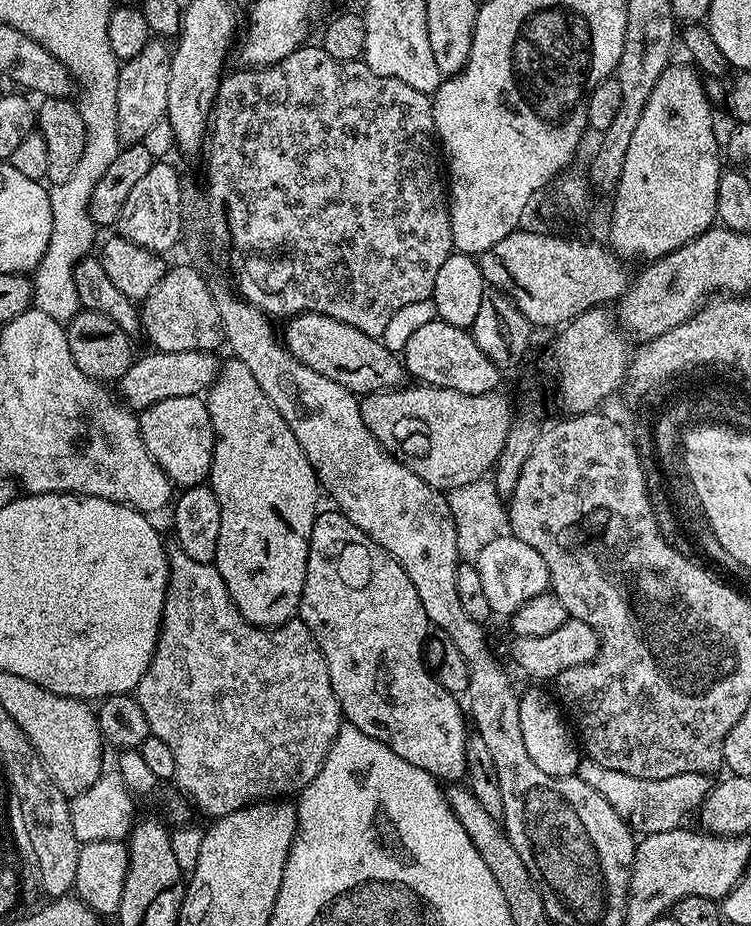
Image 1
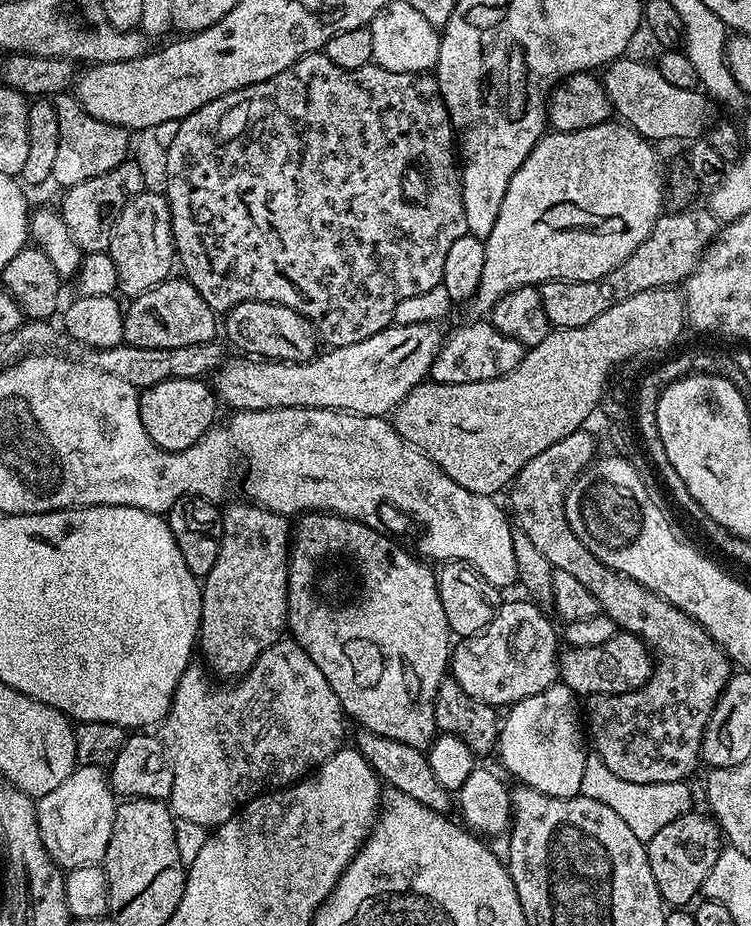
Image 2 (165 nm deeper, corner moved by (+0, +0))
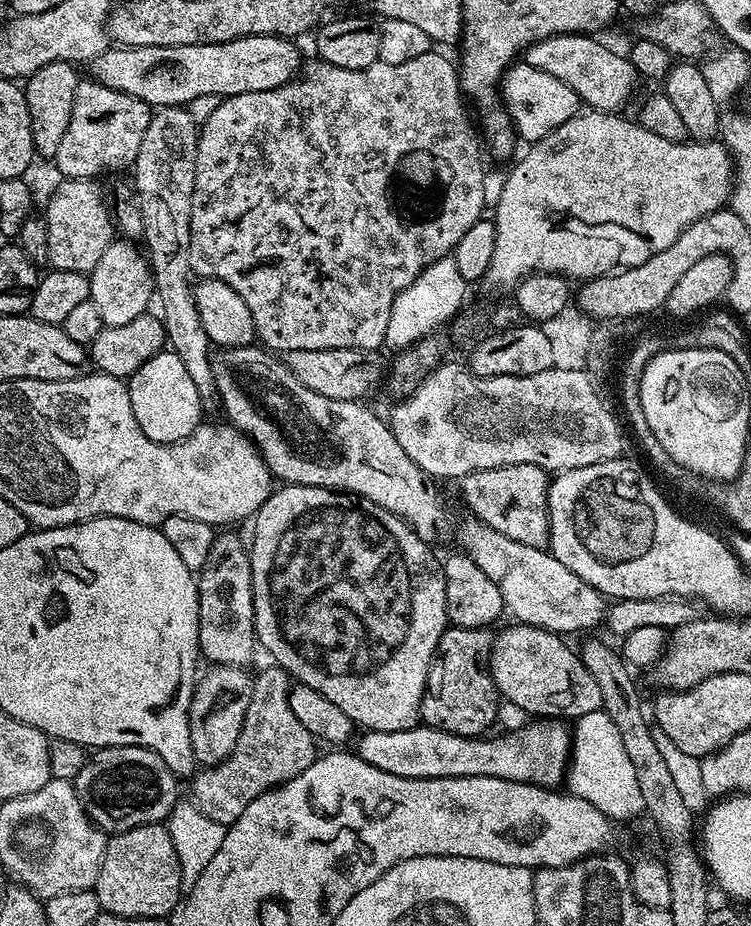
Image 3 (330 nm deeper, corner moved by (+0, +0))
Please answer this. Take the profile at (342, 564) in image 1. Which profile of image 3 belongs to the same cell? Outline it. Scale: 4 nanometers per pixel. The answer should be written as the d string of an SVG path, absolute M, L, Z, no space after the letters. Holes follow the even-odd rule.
M284 484L277 487L272 495L256 512L252 524L250 555L253 582L253 618L256 623L256 638L261 649L273 656L275 663L288 673L297 684L318 690L322 698L330 698L339 706L342 714L350 718L353 725L370 732L393 732L417 727L420 720L420 703L428 681L428 671L436 647L444 629L449 627L446 614L446 586L441 561L431 552L429 541L418 538L418 534L402 518L390 510L370 502L365 496L353 496L351 492L335 488L315 488L305 484Z

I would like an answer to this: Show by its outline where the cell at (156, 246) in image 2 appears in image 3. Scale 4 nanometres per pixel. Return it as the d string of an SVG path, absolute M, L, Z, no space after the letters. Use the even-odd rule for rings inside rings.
M124 238L113 239L112 244L106 246L106 254L98 258L98 266L94 266L88 276L90 298L94 306L98 306L98 314L106 328L126 326L126 322L134 322L134 318L149 311L148 303L153 303L154 300L152 267L148 265L147 255L132 244L135 243Z

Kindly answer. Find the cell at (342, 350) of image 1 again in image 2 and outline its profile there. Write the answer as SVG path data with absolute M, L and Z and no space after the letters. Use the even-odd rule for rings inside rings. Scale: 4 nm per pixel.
M244 300L238 306L228 309L226 319L222 328L228 331L228 336L232 339L232 344L236 348L241 348L241 353L252 358L262 360L282 360L285 364L301 364L303 360L311 360L317 355L318 333L312 321L307 320L301 312L295 312L292 308L287 308L281 304L271 304L265 300Z

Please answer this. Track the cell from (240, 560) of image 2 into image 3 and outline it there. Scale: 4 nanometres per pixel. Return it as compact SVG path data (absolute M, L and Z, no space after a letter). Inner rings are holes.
M216 666L199 677L196 688L192 691L192 701L188 711L188 742L190 745L190 756L193 761L197 760L197 765L211 766L220 764L228 757L238 742L238 734L244 725L244 715L250 706L252 697L253 677L244 673L245 669L240 666Z

